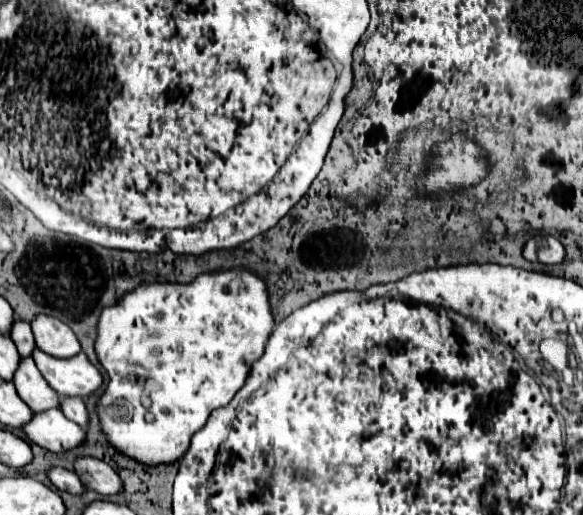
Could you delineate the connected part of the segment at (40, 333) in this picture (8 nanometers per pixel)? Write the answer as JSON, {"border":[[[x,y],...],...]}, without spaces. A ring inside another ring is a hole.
{"border":[[[38,315],[30,325],[38,349],[54,357],[72,357],[80,351],[80,343],[74,337],[72,329],[62,321],[58,321],[56,317]]]}

